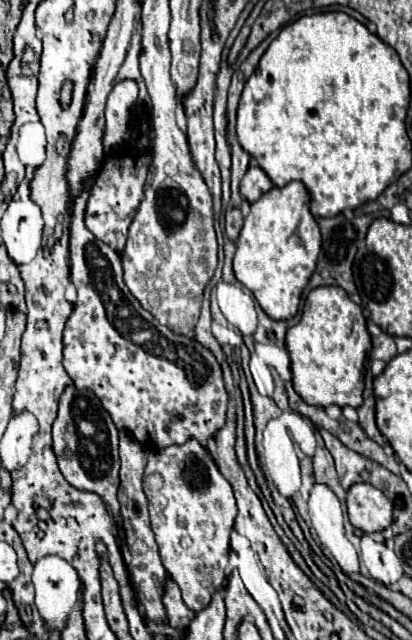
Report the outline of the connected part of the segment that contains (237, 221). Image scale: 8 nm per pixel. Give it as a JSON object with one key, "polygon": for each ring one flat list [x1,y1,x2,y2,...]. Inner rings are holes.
{"polygon":[[229,209,225,215,225,231,231,241,237,241,237,235,243,227,243,215,239,209]]}

